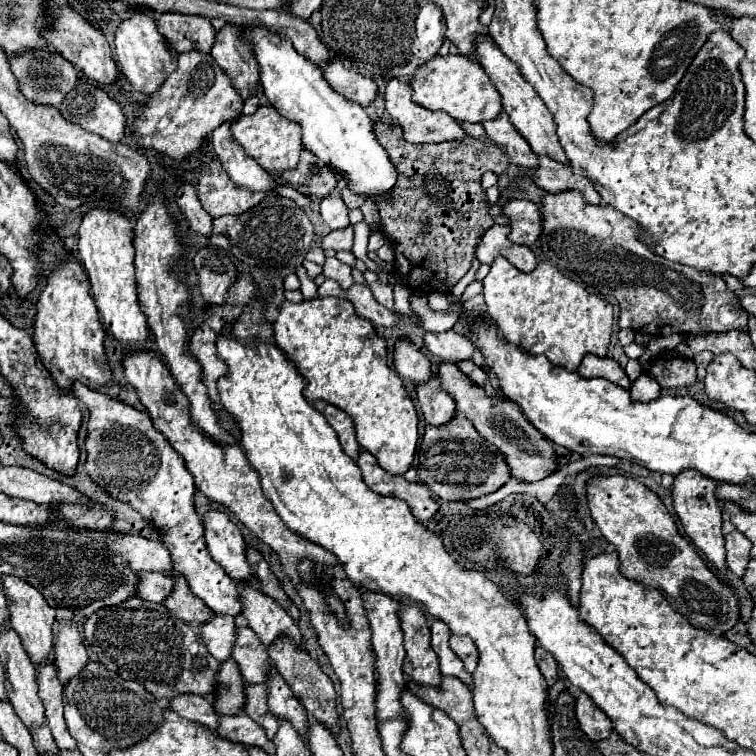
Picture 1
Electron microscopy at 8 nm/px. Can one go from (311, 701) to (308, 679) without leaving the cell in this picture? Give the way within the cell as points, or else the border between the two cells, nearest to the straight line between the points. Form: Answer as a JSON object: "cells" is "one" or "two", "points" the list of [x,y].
{"cells":"one","points":[[310,691]]}

